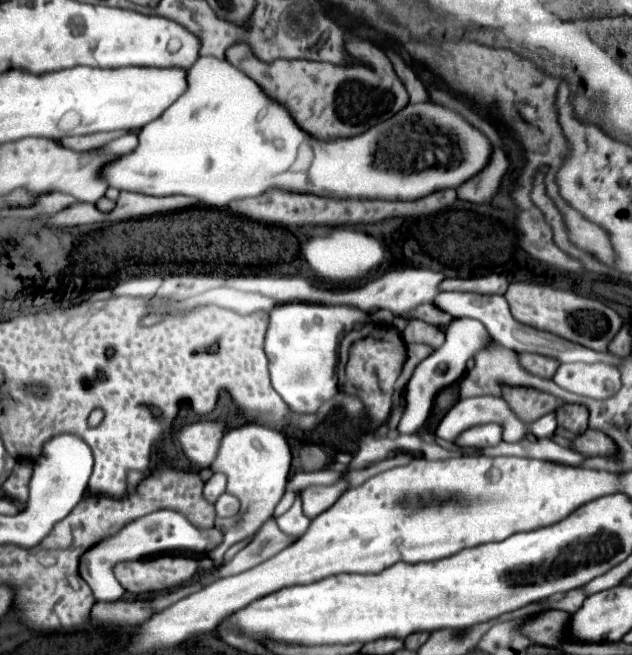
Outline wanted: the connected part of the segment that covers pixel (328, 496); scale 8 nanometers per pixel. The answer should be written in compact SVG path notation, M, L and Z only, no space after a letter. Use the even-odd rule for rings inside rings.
M342 474L334 484L330 486L308 486L302 490L302 504L304 504L304 514L308 518L316 518L324 510L328 510L342 492L348 490L348 478Z

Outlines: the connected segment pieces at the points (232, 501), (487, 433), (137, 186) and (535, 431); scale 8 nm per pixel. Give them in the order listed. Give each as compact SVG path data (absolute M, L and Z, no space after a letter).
M224 492L216 500L216 512L220 518L232 518L232 516L236 516L236 512L240 512L240 500L236 500L236 496Z
M484 424L470 428L468 432L460 434L460 440L454 440L460 448L486 448L496 446L502 440L502 428L498 424Z
M198 58L196 64L186 70L186 82L186 92L168 106L158 120L138 132L138 148L102 170L102 176L112 188L144 192L150 196L196 196L204 206L218 210L226 208L232 200L260 196L268 188L332 198L418 200L430 192L458 188L488 164L492 152L490 140L480 130L470 126L454 110L436 102L408 104L396 116L354 138L316 140L296 126L286 108L270 100L252 78L224 58Z
M546 414L532 424L526 424L526 434L533 434L537 438L550 438L556 431L556 416Z

